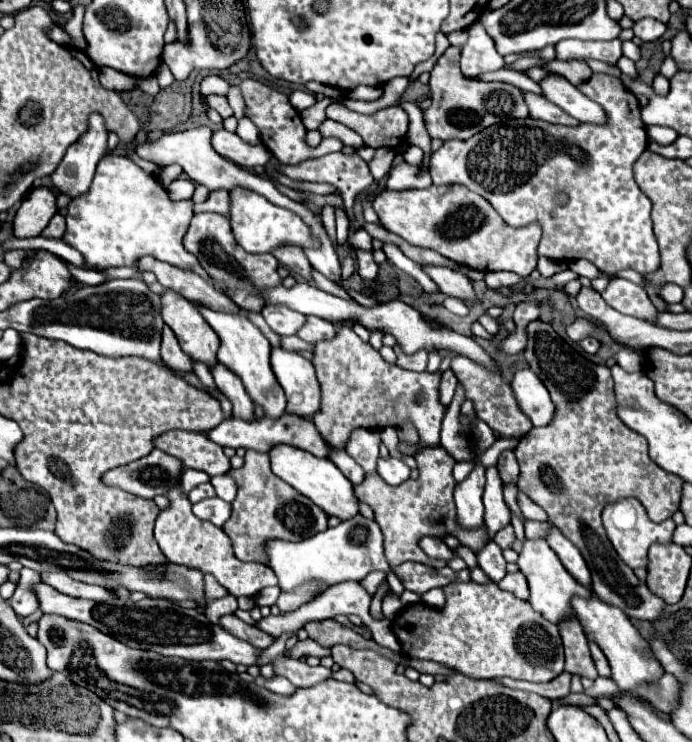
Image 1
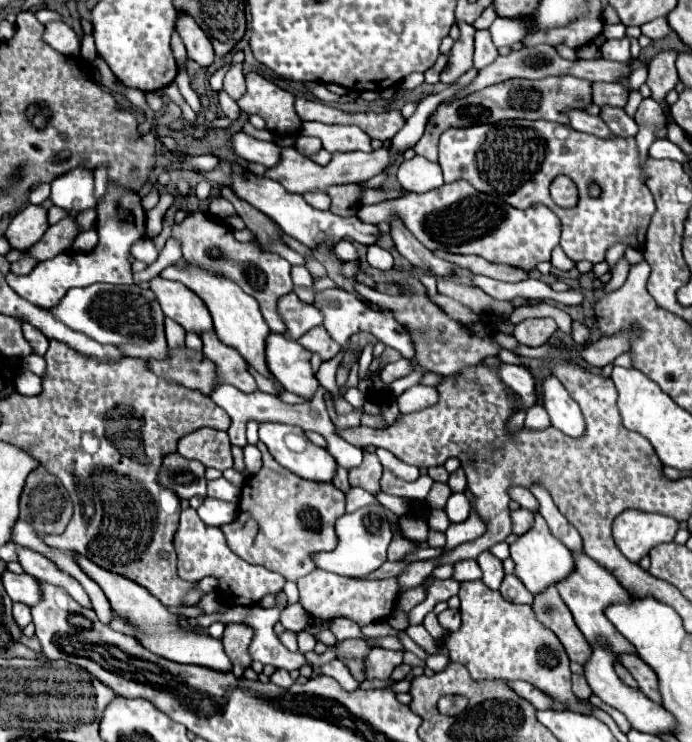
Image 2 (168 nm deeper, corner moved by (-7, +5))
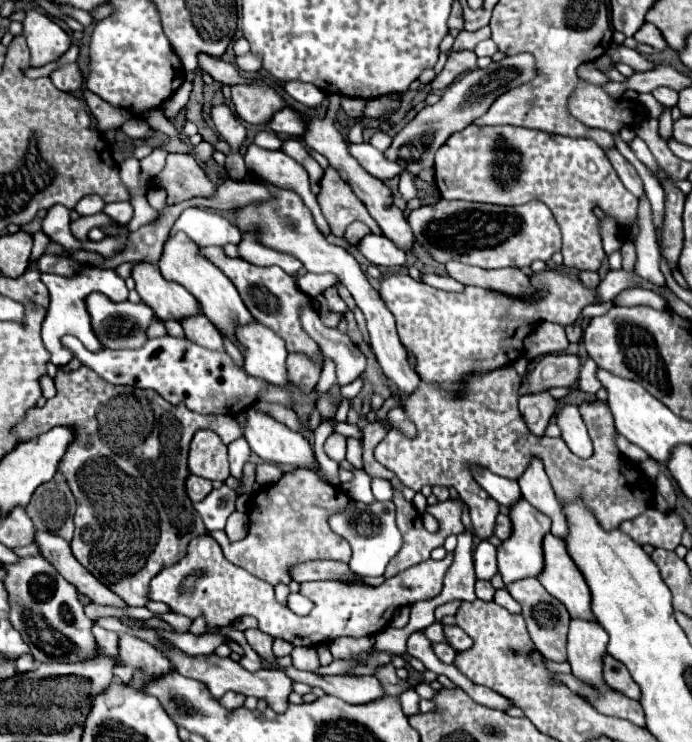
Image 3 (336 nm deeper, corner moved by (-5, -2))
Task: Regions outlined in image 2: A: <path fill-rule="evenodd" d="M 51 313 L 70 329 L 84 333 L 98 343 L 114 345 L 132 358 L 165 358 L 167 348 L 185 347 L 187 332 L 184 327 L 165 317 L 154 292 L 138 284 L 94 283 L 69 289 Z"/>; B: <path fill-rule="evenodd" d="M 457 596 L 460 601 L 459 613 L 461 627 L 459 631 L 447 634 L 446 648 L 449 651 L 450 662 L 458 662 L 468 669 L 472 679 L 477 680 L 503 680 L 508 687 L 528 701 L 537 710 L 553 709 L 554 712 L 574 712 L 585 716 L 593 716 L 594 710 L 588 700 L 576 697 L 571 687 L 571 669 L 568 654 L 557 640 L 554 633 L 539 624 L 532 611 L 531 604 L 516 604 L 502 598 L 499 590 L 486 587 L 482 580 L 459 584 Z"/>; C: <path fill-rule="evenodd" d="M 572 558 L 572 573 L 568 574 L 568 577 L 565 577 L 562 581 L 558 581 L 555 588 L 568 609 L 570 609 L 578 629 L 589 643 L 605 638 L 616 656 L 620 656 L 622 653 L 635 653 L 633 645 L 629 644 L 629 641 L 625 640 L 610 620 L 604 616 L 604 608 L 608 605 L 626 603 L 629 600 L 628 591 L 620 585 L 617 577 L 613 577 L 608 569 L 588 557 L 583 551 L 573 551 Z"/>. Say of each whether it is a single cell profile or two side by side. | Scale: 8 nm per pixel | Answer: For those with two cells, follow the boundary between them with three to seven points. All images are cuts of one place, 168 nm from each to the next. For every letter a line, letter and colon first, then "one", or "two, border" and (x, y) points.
A: two, border (165, 317), (163, 319), (163, 328), (164, 338), (168, 347)
B: two, border (506, 681), (513, 679), (526, 680), (548, 698), (551, 702), (551, 707)
C: one

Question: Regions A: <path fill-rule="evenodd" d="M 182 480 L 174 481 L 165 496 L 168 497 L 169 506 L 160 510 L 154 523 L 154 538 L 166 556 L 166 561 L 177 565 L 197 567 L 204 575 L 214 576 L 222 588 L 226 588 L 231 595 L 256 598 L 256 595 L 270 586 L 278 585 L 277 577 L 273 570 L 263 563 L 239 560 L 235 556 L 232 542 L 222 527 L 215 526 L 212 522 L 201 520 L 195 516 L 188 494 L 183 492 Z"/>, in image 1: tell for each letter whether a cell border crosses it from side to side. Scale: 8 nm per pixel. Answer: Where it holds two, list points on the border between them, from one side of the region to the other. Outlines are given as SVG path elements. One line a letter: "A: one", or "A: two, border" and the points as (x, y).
A: one

